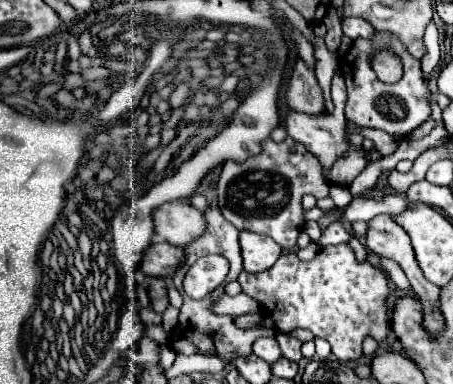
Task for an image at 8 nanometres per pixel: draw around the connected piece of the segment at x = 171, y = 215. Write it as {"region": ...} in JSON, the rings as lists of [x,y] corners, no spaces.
{"region":[[[167,202],[155,214],[155,232],[169,244],[185,248],[191,240],[197,240],[205,232],[203,212],[193,208],[189,202]]]}

